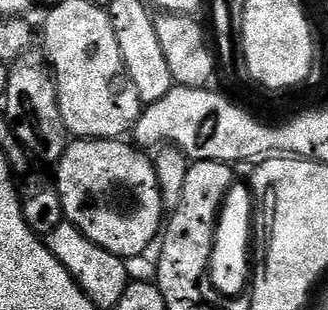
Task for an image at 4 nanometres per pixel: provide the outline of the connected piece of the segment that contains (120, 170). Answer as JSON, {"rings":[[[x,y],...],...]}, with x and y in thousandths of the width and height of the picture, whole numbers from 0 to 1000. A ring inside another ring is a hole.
{"rings":[[[232,445],[207,458],[174,529],[174,600],[201,716],[247,739],[271,777],[308,790],[308,803],[332,803],[332,816],[366,823],[378,842],[439,819],[451,806],[445,797],[488,768],[503,719],[503,671],[491,610],[479,597],[473,529],[451,503],[448,513],[436,503],[445,497],[421,471],[390,461],[375,448]]]}

